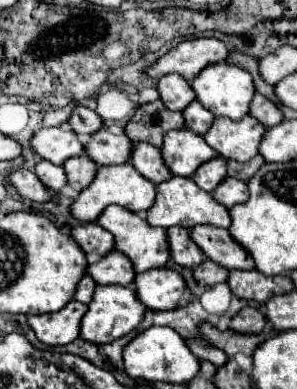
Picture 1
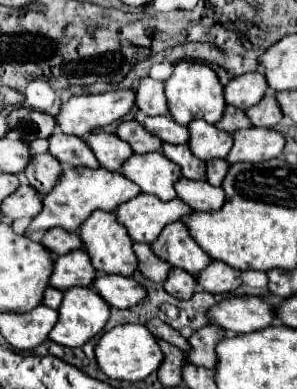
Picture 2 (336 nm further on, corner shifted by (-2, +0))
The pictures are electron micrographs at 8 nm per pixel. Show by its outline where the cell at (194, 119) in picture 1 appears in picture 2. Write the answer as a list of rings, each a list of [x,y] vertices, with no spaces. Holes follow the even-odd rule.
[[[158,115],[158,117],[144,117],[142,121],[144,129],[156,137],[160,137],[164,143],[186,143],[188,141],[188,129],[182,125],[176,125],[170,115]]]

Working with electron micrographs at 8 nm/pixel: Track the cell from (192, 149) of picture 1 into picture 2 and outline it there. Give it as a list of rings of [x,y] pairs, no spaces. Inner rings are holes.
[[[158,151],[128,157],[122,165],[122,175],[134,181],[142,193],[156,195],[162,201],[176,197],[174,183],[180,179],[180,169],[176,169],[176,165]]]

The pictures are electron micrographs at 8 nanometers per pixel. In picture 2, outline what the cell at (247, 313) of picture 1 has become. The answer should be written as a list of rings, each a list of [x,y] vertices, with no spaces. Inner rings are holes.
[[[204,325],[190,339],[190,351],[186,353],[186,361],[198,367],[214,369],[216,367],[216,343],[224,339],[226,333],[216,325]]]

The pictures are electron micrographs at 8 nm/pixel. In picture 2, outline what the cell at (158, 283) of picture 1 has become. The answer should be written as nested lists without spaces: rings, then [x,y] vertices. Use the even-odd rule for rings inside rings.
[[[98,275],[92,281],[92,289],[110,307],[116,309],[128,309],[132,305],[138,305],[146,293],[132,277],[108,277],[108,275]]]

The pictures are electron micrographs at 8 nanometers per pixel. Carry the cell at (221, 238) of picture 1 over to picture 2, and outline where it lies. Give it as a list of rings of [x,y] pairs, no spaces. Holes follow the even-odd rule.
[[[174,221],[170,225],[166,225],[160,233],[160,237],[150,245],[152,253],[170,263],[172,267],[184,269],[192,275],[200,273],[200,269],[208,267],[208,263],[212,261],[198,245],[196,241],[192,241],[192,237],[188,235],[188,229],[182,221]]]

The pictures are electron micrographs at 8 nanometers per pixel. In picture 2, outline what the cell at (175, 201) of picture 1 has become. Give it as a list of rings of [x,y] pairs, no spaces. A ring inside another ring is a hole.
[[[140,193],[134,199],[118,205],[116,219],[126,227],[132,241],[150,245],[156,241],[164,225],[178,221],[188,213],[192,213],[192,209],[188,209],[188,205],[184,205],[180,199],[164,203],[158,197]]]

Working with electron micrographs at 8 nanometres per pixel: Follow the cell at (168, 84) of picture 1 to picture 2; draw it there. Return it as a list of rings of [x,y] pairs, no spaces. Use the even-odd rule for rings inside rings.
[[[144,77],[136,85],[136,107],[146,115],[168,113],[168,103],[164,97],[164,83]]]

